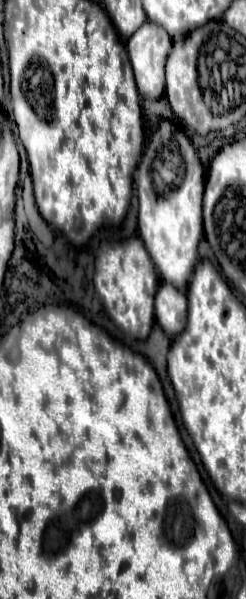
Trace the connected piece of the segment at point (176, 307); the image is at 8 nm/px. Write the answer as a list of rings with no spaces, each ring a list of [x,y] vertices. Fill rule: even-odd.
[[[163,284],[155,298],[155,318],[167,336],[181,334],[187,322],[187,296],[175,286]]]

